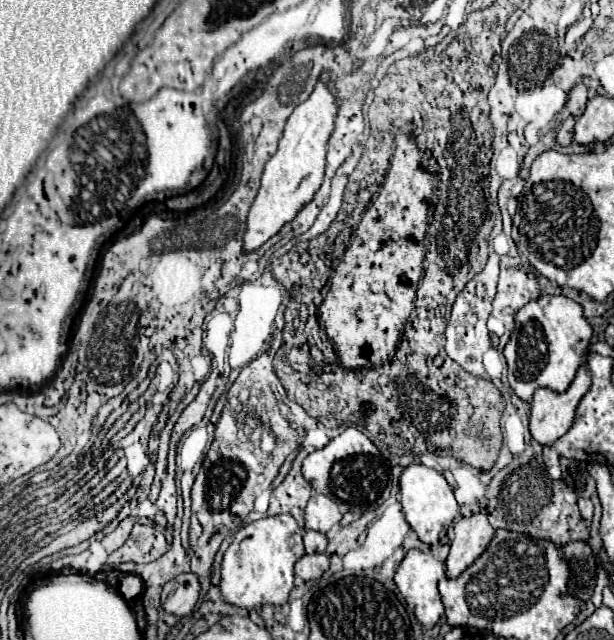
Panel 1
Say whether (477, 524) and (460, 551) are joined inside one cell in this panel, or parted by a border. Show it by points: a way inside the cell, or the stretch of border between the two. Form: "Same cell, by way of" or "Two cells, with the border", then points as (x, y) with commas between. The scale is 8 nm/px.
Same cell, by way of (473, 540)

